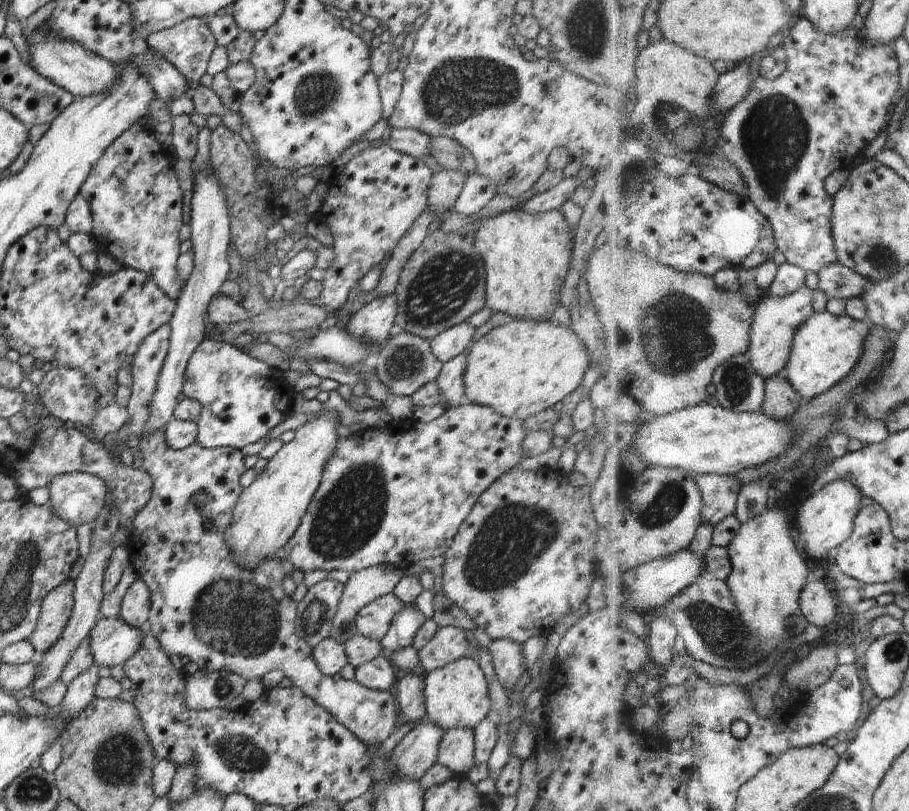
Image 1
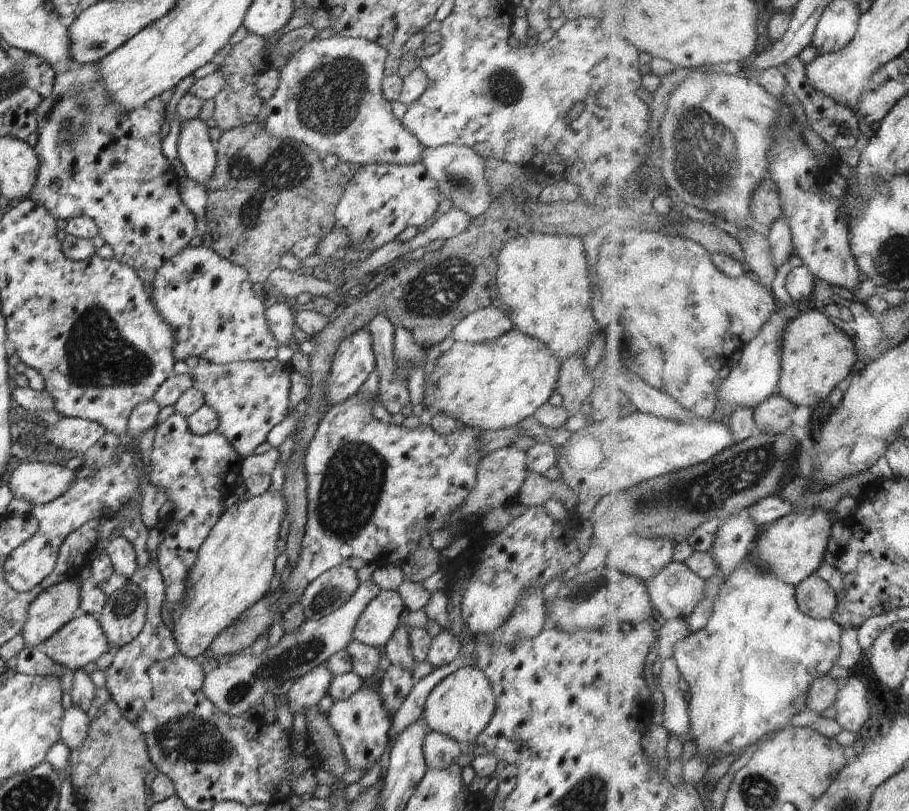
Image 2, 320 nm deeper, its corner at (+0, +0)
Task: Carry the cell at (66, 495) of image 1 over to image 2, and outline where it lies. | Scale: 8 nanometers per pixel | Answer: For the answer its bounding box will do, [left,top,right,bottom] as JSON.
[6,462,74,506]

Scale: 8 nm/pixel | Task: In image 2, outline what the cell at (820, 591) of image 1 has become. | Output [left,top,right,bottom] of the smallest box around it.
[797,573,839,619]

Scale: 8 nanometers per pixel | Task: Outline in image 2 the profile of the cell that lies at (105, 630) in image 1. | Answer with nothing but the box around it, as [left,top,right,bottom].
[42,612,110,671]

